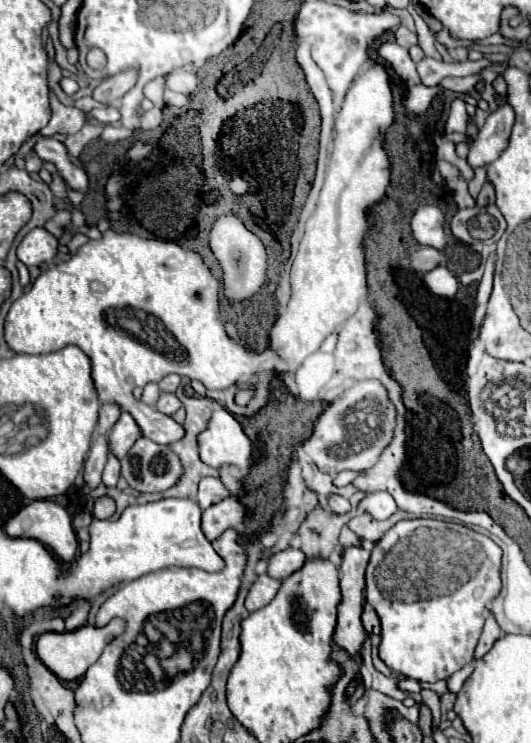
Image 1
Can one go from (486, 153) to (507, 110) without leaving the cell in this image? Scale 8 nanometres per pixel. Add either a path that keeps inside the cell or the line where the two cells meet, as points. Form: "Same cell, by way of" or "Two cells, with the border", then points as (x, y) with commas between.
Same cell, by way of (499, 139)

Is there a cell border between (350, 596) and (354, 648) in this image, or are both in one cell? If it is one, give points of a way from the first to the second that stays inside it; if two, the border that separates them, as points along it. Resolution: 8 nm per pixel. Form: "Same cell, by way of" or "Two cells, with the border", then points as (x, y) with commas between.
Same cell, by way of (354, 633)

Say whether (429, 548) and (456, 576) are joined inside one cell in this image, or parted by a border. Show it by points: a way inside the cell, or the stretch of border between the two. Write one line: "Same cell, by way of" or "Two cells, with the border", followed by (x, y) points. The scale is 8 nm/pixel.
Same cell, by way of (437, 568)

